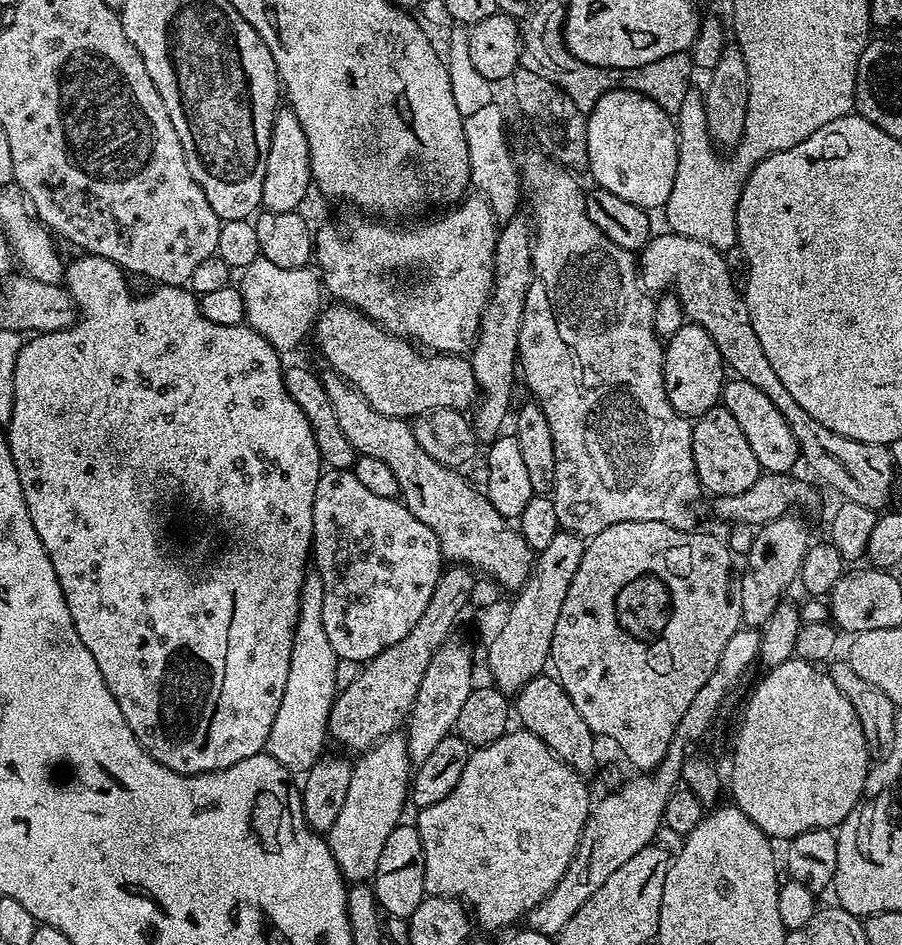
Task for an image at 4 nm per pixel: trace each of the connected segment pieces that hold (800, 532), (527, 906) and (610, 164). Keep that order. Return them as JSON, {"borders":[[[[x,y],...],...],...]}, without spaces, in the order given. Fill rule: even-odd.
{"borders":[[[[789,514],[774,522],[763,525],[754,538],[754,546],[746,553],[748,565],[744,568],[744,577],[740,580],[740,618],[743,627],[763,629],[764,624],[782,603],[784,591],[800,575],[800,563],[806,554],[810,537],[808,528],[799,520],[799,515]]],[[[509,730],[502,738],[469,751],[466,770],[462,770],[462,778],[458,778],[458,786],[454,786],[454,790],[450,790],[450,794],[446,794],[446,798],[442,798],[442,802],[434,802],[434,806],[426,806],[415,813],[417,816],[414,817],[414,823],[422,838],[422,850],[426,858],[425,893],[430,896],[463,898],[469,905],[476,904],[474,916],[475,919],[476,916],[480,919],[480,924],[484,928],[509,927],[508,929],[511,929],[513,927],[511,924],[515,920],[523,921],[530,909],[546,899],[554,890],[554,886],[558,886],[562,874],[566,874],[572,861],[572,855],[576,852],[584,824],[588,821],[588,814],[594,803],[593,797],[588,797],[588,784],[584,780],[587,779],[570,766],[563,764],[539,738],[523,730]]],[[[621,86],[602,94],[586,119],[587,171],[596,179],[595,187],[610,190],[610,194],[618,194],[618,198],[626,198],[626,202],[645,210],[663,209],[670,190],[674,190],[674,174],[678,170],[678,129],[673,117],[649,96]]]]}

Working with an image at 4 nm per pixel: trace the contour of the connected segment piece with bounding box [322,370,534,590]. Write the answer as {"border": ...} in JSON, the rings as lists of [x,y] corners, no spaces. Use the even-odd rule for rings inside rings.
{"border":[[[331,370],[325,371],[325,373],[322,376],[324,389],[334,406],[334,418],[338,422],[342,434],[346,434],[346,438],[350,438],[350,446],[354,446],[359,455],[378,458],[382,462],[386,462],[386,466],[390,466],[390,470],[394,470],[394,478],[398,478],[400,487],[399,499],[410,510],[410,514],[414,514],[414,518],[418,518],[418,522],[426,522],[426,526],[430,526],[430,530],[436,535],[441,557],[453,565],[467,566],[485,577],[491,577],[504,590],[508,590],[508,588],[516,590],[521,584],[525,584],[532,575],[534,563],[532,548],[526,546],[526,542],[513,525],[512,528],[508,525],[511,523],[505,516],[498,514],[498,510],[494,510],[487,495],[481,489],[479,492],[470,481],[463,480],[457,469],[447,468],[442,462],[430,458],[430,454],[426,454],[426,450],[422,450],[422,446],[418,446],[412,433],[412,425],[407,419],[378,414],[378,410],[374,410],[374,406],[370,406],[370,402],[366,402],[362,393],[353,388],[348,381],[343,380]]]}

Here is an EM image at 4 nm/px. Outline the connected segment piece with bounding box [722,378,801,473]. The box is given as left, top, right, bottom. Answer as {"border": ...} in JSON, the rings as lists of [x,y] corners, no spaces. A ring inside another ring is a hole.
{"border":[[[732,378],[724,385],[722,406],[734,414],[742,434],[746,434],[746,442],[750,442],[750,450],[754,450],[754,458],[758,458],[764,472],[791,473],[795,464],[801,463],[800,447],[794,438],[790,426],[786,426],[786,418],[778,414],[778,406],[758,390],[758,386],[750,386],[750,382]]]}

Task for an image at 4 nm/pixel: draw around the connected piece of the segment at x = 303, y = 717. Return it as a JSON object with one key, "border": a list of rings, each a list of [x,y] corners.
{"border":[[[309,571],[304,578],[304,589],[300,592],[300,617],[294,630],[290,675],[286,678],[282,703],[278,705],[278,712],[284,712],[284,752],[280,752],[276,760],[293,774],[309,772],[325,751],[328,718],[338,691],[338,658],[334,654],[334,646],[330,646],[330,638],[326,638],[326,626],[322,626],[323,593],[319,572]]]}

